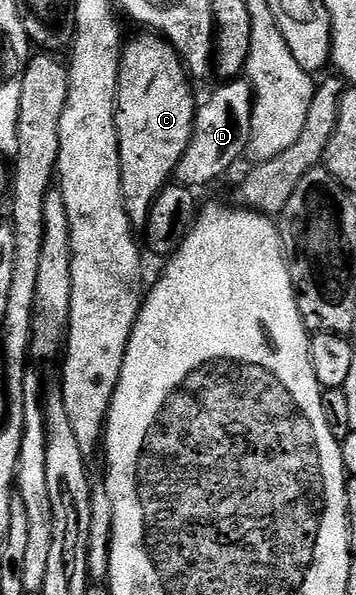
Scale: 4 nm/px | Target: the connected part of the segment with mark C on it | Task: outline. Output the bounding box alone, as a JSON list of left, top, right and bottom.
[116,32,198,227]

